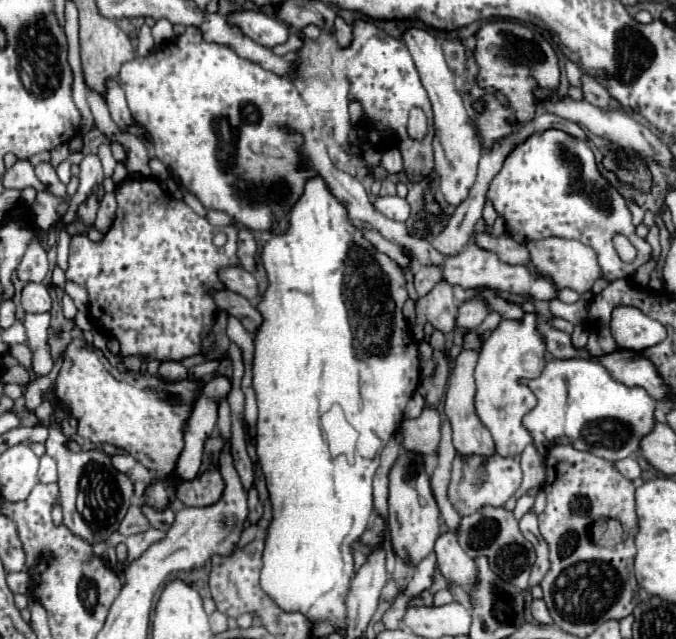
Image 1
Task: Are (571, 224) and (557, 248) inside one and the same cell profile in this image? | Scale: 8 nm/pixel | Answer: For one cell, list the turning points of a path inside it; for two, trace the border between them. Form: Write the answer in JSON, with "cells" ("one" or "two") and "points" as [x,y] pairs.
{"cells":"two","points":[[526,244],[528,241],[547,239],[548,237],[577,239],[593,247],[594,251],[597,251],[598,258]]}

